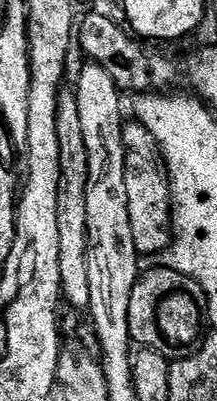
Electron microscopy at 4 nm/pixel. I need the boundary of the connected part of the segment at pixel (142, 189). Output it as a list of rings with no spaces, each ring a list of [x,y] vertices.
[[[136,120],[123,126],[125,171],[127,172],[127,208],[131,212],[131,236],[135,236],[138,255],[161,255],[173,240],[173,189],[169,183],[169,169],[161,155],[155,136]]]

